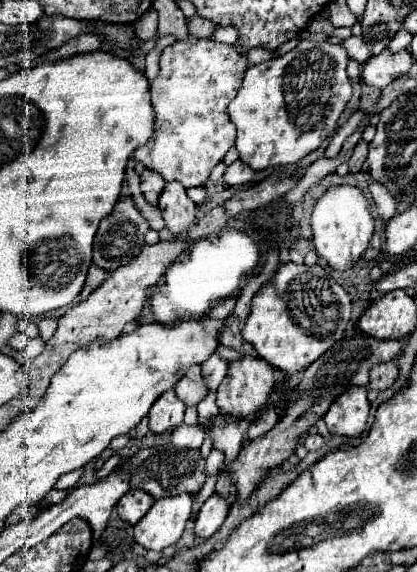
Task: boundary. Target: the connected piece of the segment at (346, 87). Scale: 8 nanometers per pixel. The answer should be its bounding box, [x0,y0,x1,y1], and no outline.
[227,40,351,170]

